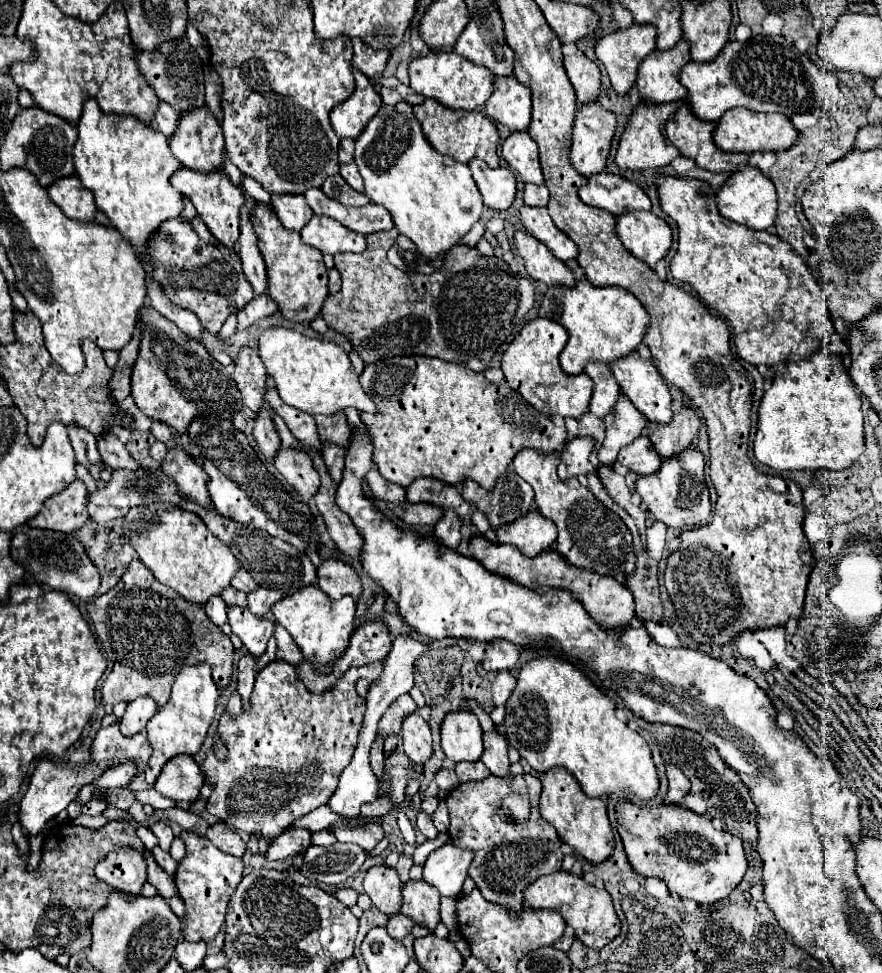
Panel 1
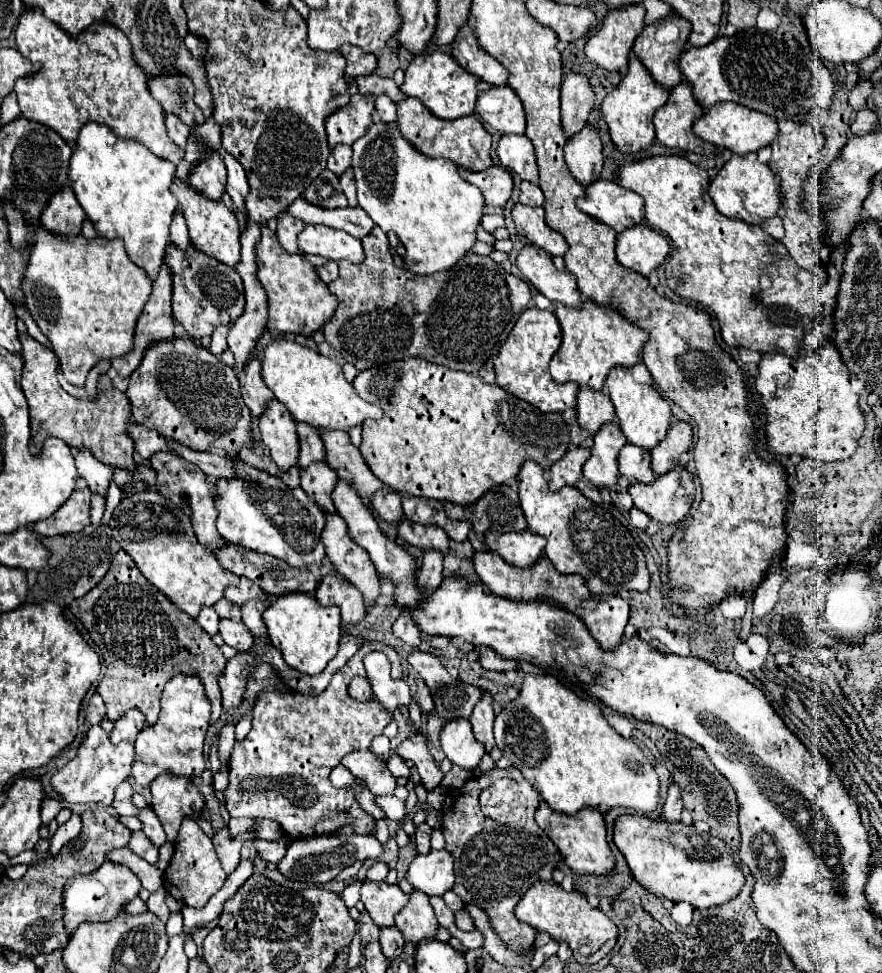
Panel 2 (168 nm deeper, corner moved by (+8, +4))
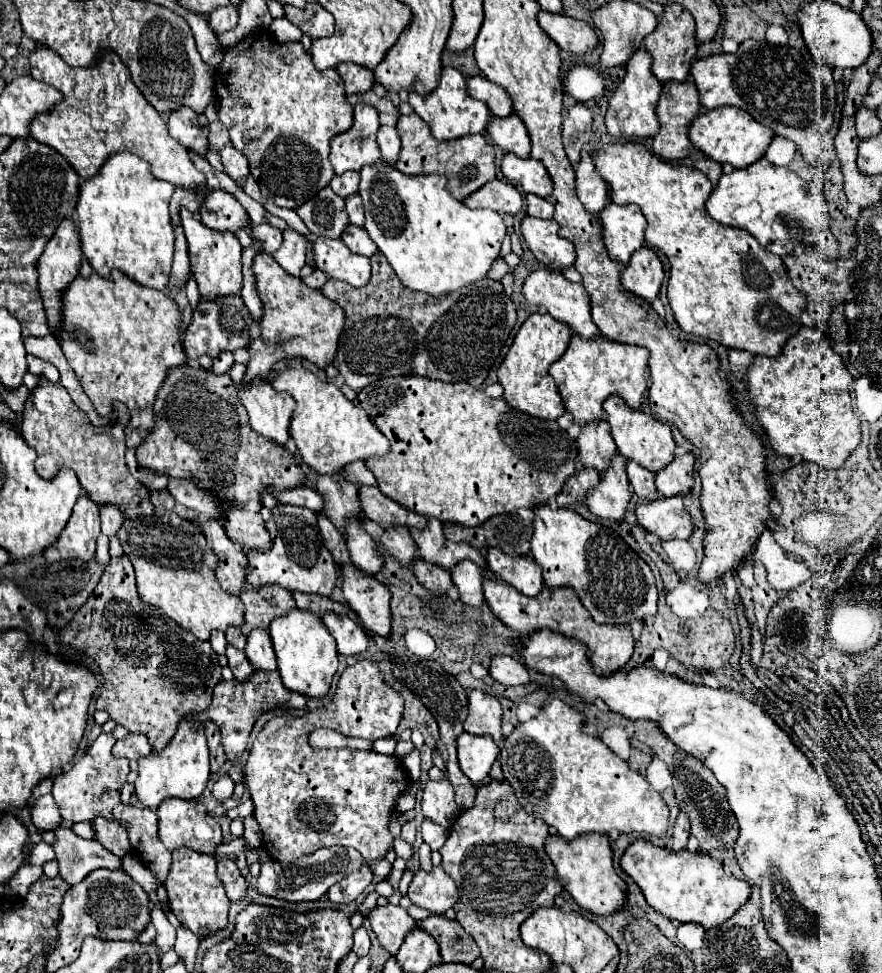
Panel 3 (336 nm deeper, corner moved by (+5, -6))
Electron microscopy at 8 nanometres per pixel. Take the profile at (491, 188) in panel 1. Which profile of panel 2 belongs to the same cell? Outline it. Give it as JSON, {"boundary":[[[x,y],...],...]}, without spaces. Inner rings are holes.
{"boundary":[[[490,166],[484,172],[466,172],[464,170],[464,172],[460,172],[460,176],[466,182],[478,186],[486,198],[486,204],[490,204],[490,206],[504,206],[514,188],[512,174],[498,166]]]}

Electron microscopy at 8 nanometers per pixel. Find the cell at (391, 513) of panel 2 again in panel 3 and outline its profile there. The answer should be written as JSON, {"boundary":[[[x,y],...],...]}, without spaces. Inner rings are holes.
{"boundary":[[[407,526],[385,528],[385,532],[381,536],[381,544],[387,548],[387,552],[391,556],[395,556],[405,566],[409,566],[413,562],[413,558],[417,556],[417,548],[415,548],[415,542],[413,542]]]}

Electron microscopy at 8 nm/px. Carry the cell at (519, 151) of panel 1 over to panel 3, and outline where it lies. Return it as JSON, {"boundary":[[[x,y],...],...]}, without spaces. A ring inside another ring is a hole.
{"boundary":[[[505,154],[501,162],[501,172],[511,184],[521,186],[523,192],[531,192],[545,198],[553,190],[553,182],[549,174],[545,174],[545,166],[531,156],[519,158],[515,154]]]}

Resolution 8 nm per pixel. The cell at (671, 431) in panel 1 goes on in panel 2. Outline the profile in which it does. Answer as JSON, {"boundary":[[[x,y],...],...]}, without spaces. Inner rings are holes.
{"boundary":[[[678,422],[668,430],[668,436],[650,450],[652,456],[652,470],[656,476],[662,476],[664,472],[670,472],[678,466],[678,460],[684,452],[688,452],[692,444],[692,428],[686,422]]]}

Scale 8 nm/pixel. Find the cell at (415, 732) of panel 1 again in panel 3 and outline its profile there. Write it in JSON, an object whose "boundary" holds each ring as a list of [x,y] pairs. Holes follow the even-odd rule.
{"boundary":[[[428,780],[423,787],[423,800],[421,810],[425,818],[449,828],[451,822],[459,816],[459,808],[455,806],[455,794],[451,782],[445,780]]]}

